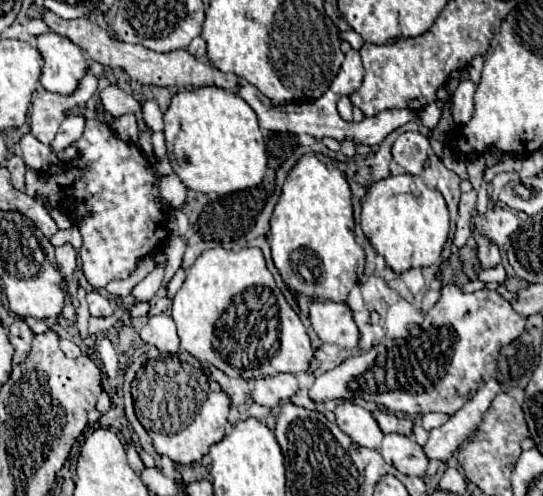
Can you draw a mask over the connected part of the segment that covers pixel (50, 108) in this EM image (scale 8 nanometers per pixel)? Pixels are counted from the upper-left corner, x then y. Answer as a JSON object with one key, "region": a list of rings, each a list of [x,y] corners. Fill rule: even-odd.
{"region":[[[86,75],[76,93],[74,95],[56,95],[50,93],[46,89],[38,89],[32,95],[32,111],[30,111],[30,127],[32,127],[32,135],[50,145],[52,139],[56,137],[56,131],[60,127],[60,121],[66,119],[68,111],[72,111],[72,107],[78,107],[82,103],[86,103],[96,91],[96,77],[94,75]]]}

